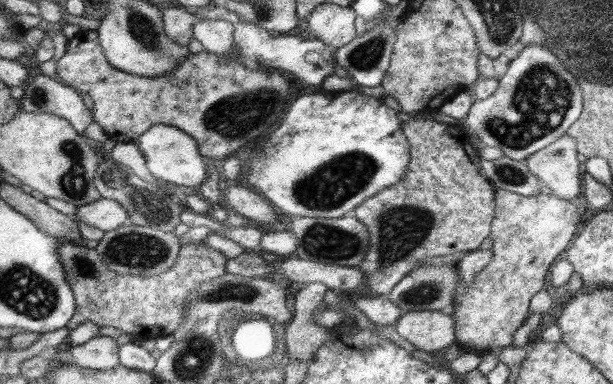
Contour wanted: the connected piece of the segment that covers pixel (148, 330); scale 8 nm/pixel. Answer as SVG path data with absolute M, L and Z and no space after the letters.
M188 242L182 244L176 262L166 272L154 277L119 275L108 268L97 248L84 245L58 243L60 260L66 270L66 280L72 289L76 310L68 329L74 329L84 321L101 327L114 327L132 335L139 341L174 333L185 321L185 304L191 292L203 283L219 279L226 272L228 258L207 244Z

